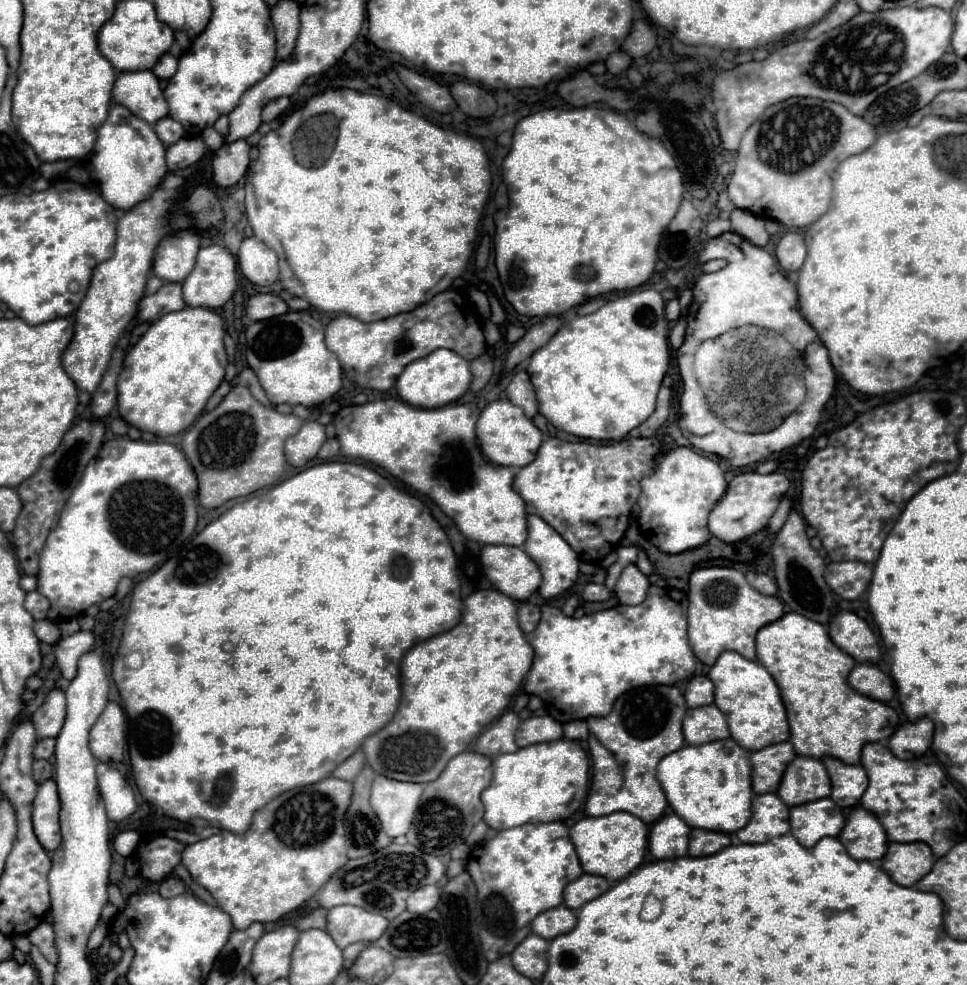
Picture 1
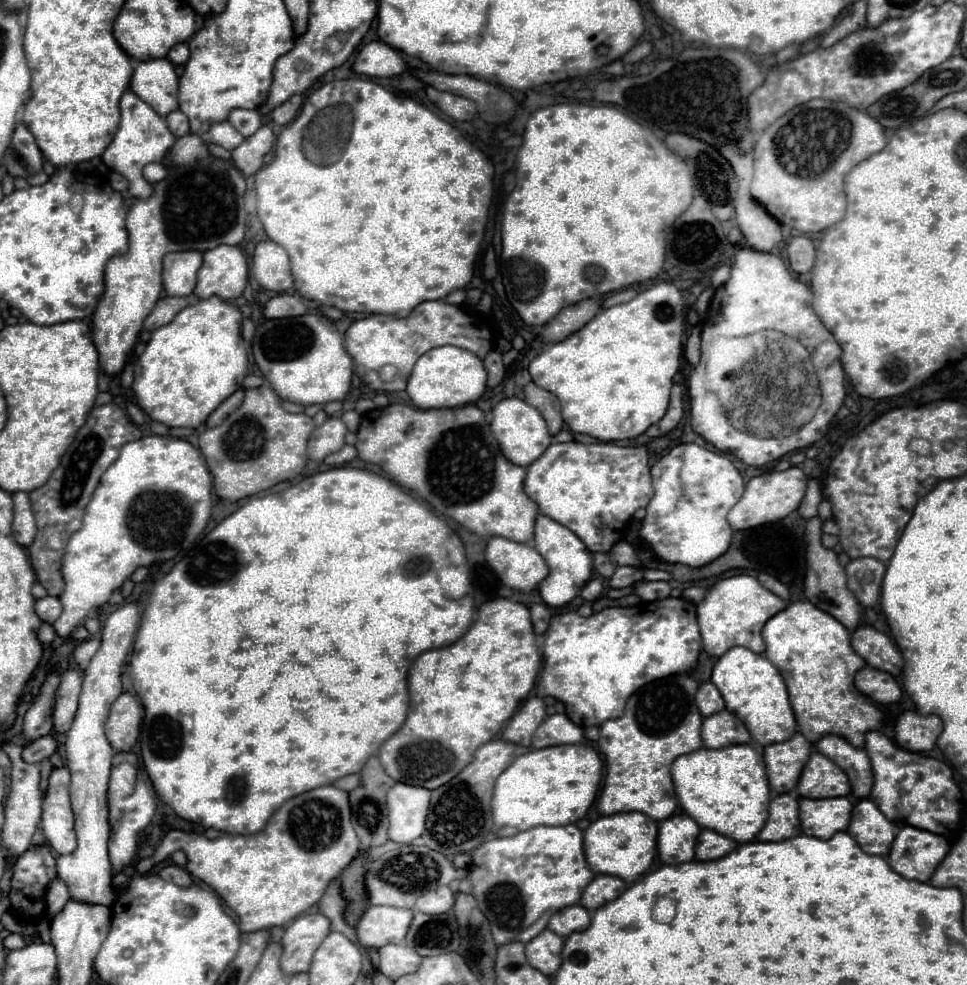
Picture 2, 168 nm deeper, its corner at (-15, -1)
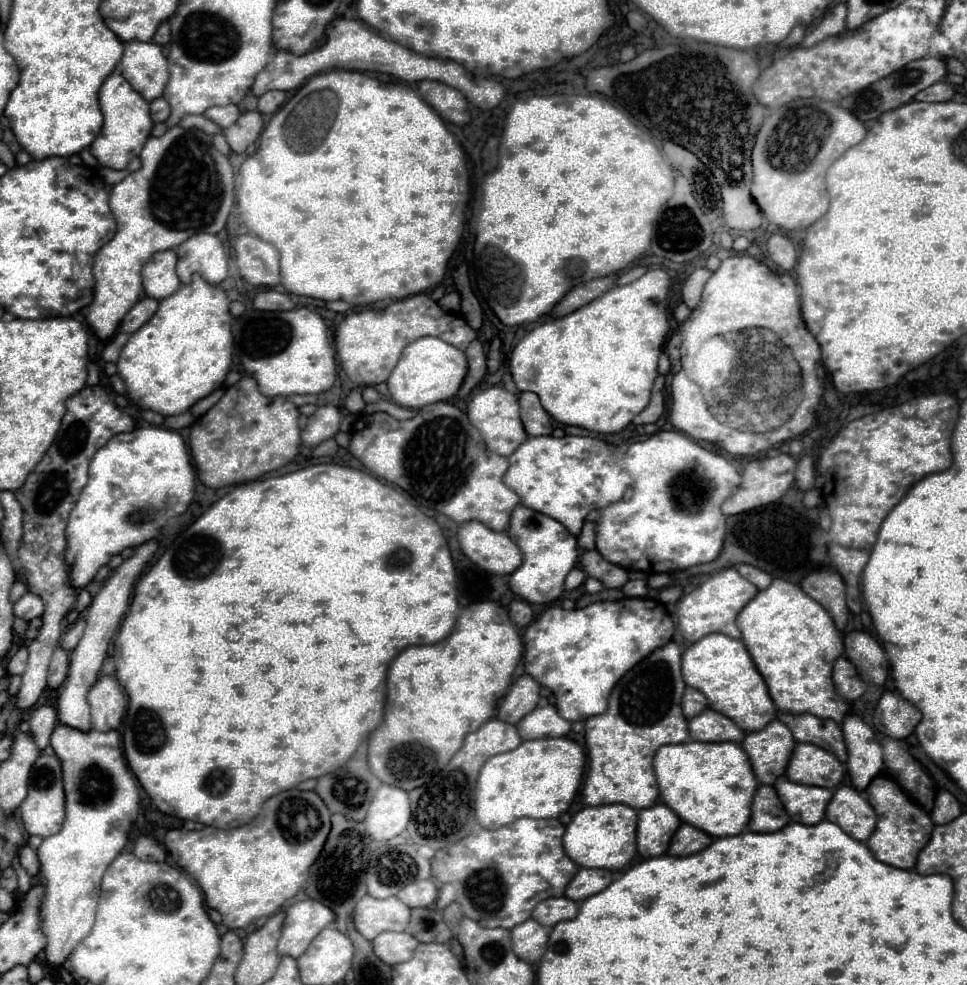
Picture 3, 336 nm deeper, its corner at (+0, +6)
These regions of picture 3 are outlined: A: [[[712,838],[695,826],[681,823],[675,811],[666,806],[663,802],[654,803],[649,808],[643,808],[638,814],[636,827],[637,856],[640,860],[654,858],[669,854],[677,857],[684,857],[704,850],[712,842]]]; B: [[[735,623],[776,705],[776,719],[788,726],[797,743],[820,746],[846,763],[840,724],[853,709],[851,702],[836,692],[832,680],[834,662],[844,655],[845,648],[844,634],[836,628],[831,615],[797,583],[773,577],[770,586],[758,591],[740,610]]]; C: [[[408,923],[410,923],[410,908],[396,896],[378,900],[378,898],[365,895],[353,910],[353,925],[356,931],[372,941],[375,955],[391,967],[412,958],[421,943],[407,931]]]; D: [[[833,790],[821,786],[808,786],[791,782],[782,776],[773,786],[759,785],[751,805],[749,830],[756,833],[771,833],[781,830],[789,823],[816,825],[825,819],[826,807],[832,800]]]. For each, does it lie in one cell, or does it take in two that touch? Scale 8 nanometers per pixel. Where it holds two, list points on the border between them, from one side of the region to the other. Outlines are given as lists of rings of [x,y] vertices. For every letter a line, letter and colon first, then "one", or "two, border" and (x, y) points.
A: two, border (681, 823), (670, 840), (666, 850), (667, 853)
B: two, border (777, 711), (811, 713), (822, 718), (833, 719), (839, 724)
C: two, border (406, 931), (386, 930), (379, 933), (372, 941)
D: two, border (773, 786), (788, 817), (792, 821)

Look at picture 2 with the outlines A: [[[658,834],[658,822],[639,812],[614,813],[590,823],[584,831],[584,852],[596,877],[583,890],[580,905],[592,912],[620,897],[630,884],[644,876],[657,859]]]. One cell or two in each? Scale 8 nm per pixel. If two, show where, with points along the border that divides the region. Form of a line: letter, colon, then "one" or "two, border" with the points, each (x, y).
A: two, border (596, 874), (613, 874), (622, 878), (628, 885)

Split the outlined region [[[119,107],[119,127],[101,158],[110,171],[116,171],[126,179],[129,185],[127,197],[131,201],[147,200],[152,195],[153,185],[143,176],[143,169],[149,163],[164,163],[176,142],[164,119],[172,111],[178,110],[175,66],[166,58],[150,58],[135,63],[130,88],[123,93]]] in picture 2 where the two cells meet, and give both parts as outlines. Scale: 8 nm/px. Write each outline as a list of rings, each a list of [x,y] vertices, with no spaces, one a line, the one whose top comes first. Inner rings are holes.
[[[150,58],[135,63],[130,88],[160,117],[178,110],[178,75],[166,58]]]
[[[131,90],[123,93],[120,99],[120,122],[111,144],[104,149],[102,161],[110,171],[121,174],[129,185],[127,197],[134,200],[147,200],[153,192],[153,185],[143,176],[143,169],[149,163],[164,163],[176,137],[168,129],[166,121]]]

